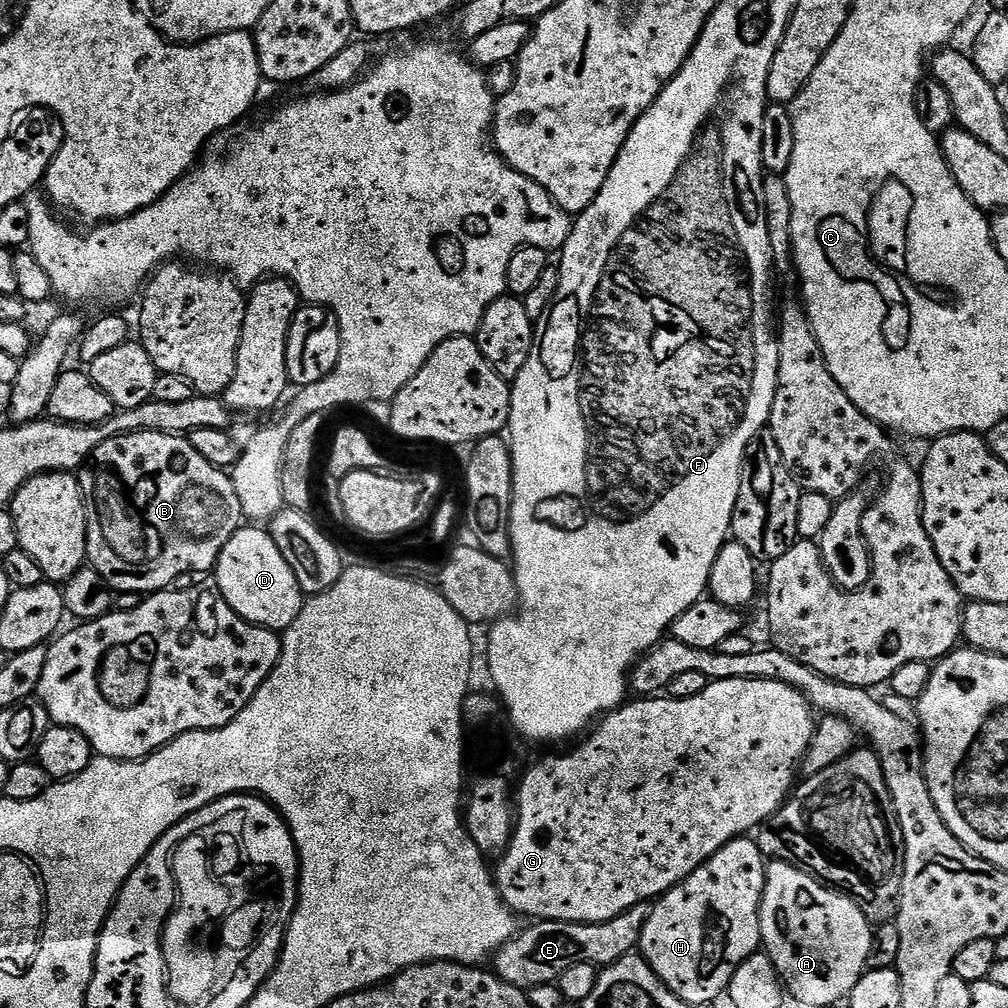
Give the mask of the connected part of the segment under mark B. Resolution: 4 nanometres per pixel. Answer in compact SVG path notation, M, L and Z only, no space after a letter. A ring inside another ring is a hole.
M128 432L124 436L115 436L98 450L94 450L91 461L85 463L78 476L80 488L84 491L84 502L88 505L88 559L87 563L117 593L120 592L140 592L139 594L151 594L161 590L168 590L179 576L184 576L187 572L208 572L211 573L216 566L216 560L222 554L226 542L242 527L245 519L242 506L238 502L238 494L232 485L232 477L223 468L215 468L198 450L194 450L191 439L184 436L171 436L170 434L158 434L157 432Z

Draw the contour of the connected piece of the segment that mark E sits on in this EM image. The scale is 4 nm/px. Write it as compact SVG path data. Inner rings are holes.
M645 902L597 924L579 924L561 920L542 920L533 928L517 931L516 935L500 947L494 957L495 975L507 984L521 990L531 990L540 984L559 981L570 966L595 964L607 966L637 951L640 935L652 913L652 904Z

